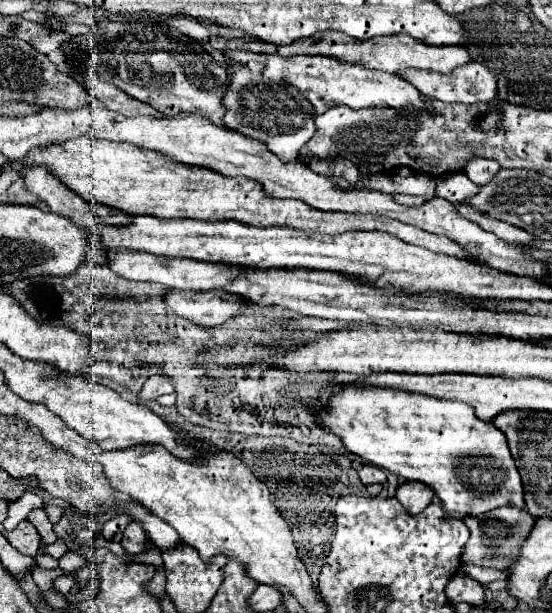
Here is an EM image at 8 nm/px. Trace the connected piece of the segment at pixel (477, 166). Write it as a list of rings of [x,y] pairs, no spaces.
[[[471,159],[465,165],[465,175],[477,183],[477,185],[487,185],[489,181],[493,181],[493,177],[499,173],[501,165],[493,163],[493,159]]]

